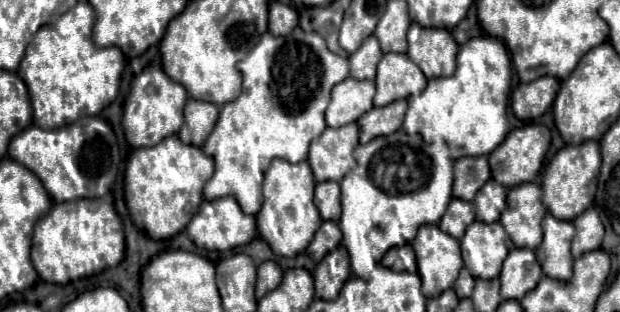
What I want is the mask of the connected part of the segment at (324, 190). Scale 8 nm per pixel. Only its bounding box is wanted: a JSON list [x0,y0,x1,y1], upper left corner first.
[315,182,341,222]

